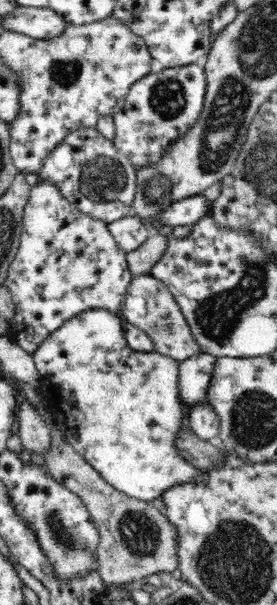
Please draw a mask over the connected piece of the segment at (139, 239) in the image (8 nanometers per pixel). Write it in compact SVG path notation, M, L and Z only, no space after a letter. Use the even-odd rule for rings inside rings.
M137 216L123 217L107 226L119 247L127 252L138 249L152 234L150 227Z

